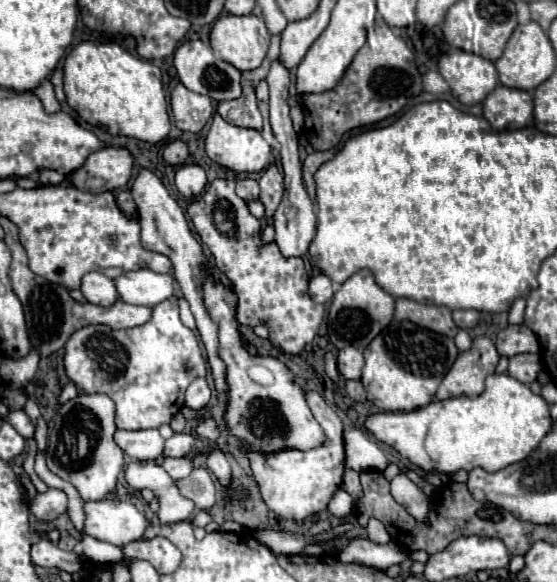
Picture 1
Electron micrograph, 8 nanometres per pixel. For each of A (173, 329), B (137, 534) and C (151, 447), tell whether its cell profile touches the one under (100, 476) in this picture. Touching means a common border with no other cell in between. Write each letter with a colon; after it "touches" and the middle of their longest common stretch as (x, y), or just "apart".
A: touches (109, 397)
B: touches (98, 499)
C: touches (119, 445)

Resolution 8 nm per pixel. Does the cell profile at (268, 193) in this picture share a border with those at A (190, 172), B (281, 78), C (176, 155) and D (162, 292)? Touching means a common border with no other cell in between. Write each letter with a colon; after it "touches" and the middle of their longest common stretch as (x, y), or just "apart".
A: apart
B: touches (284, 187)
C: apart
D: apart

